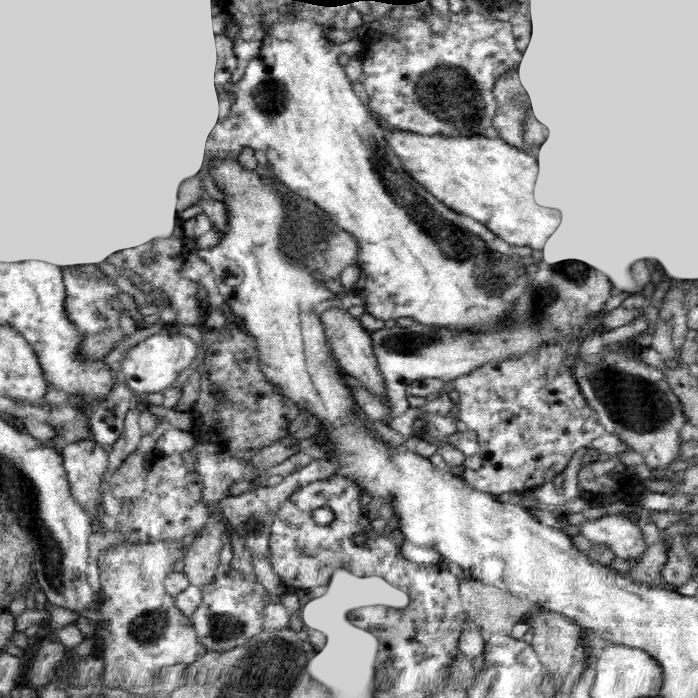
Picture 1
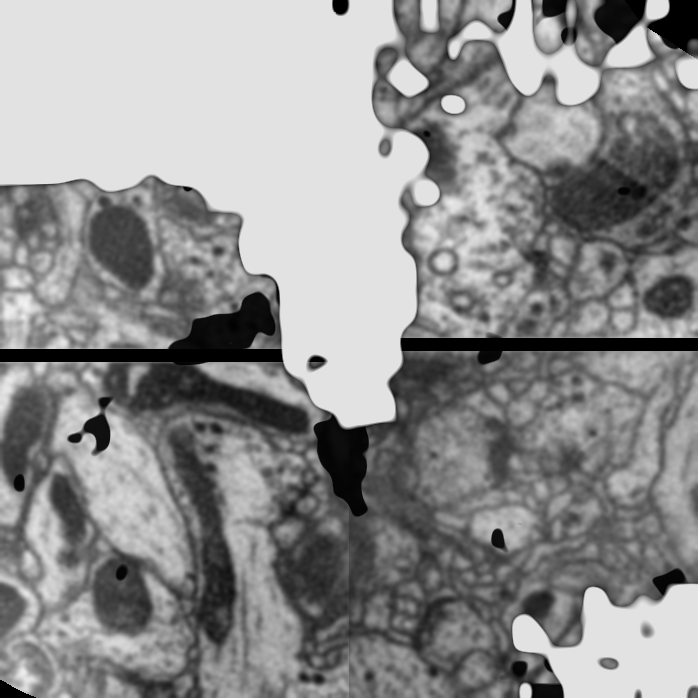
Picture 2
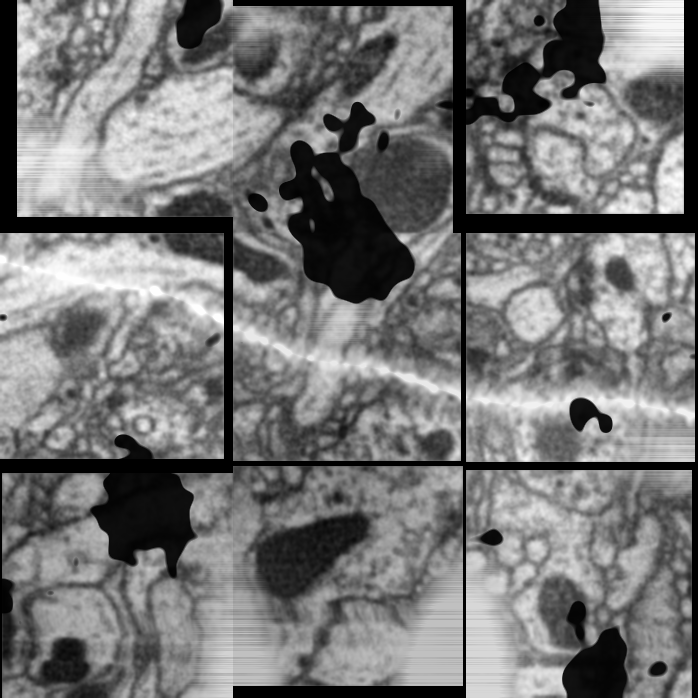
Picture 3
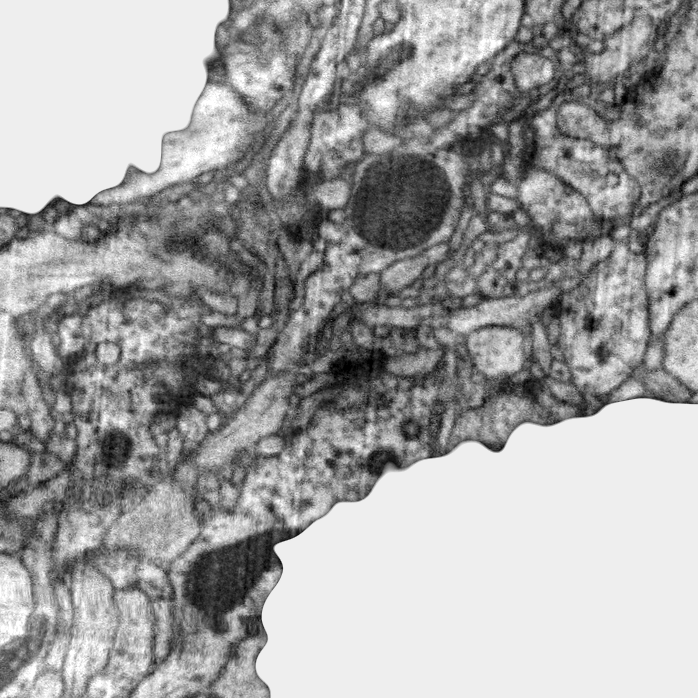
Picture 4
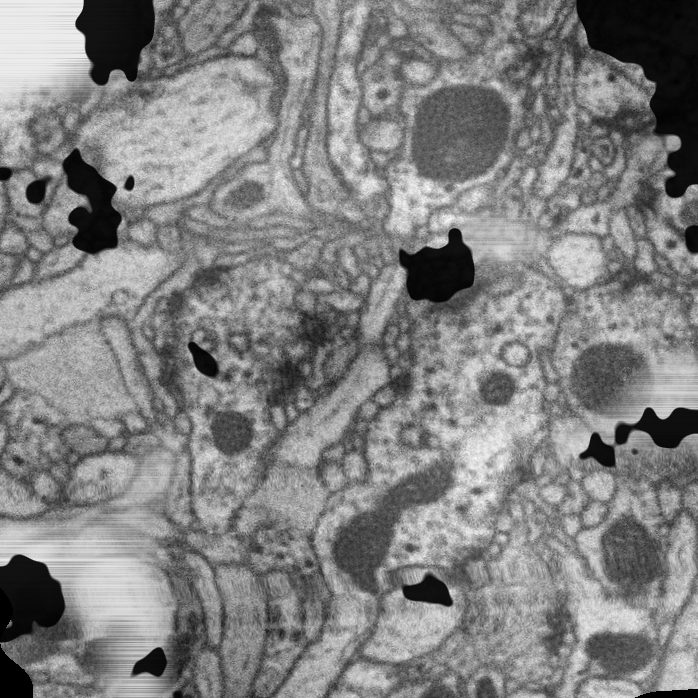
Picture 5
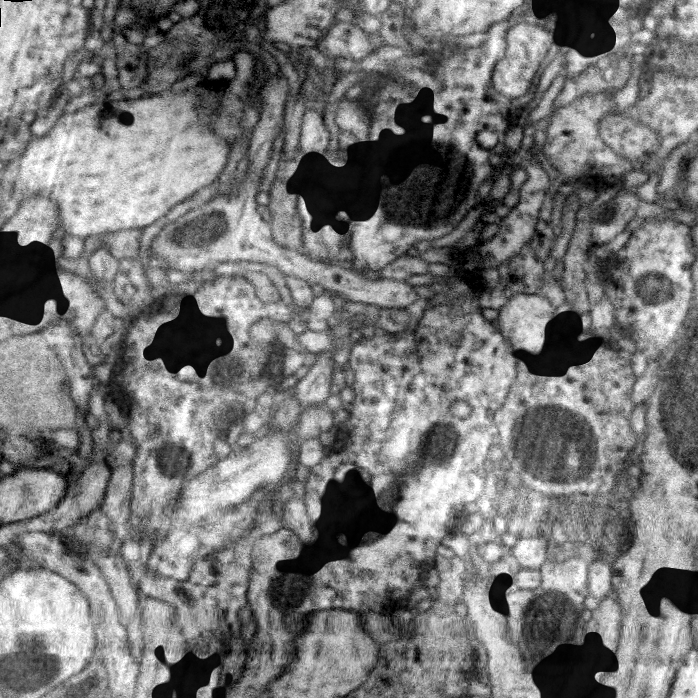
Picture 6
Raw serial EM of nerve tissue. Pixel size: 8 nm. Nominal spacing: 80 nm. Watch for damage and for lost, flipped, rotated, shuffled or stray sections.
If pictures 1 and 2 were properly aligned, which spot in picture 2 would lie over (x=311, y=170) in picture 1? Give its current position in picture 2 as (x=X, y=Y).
(x=279, y=620)

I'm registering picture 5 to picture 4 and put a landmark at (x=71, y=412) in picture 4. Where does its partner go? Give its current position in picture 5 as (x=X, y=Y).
(x=181, y=405)

